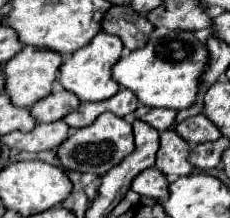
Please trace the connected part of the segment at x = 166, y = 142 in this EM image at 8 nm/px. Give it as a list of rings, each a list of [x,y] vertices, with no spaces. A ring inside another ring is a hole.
[[[174,129],[162,131],[160,149],[156,153],[156,169],[160,169],[170,181],[182,175],[190,175],[194,167],[186,163],[186,151],[190,151],[190,145],[178,133],[174,133]]]

